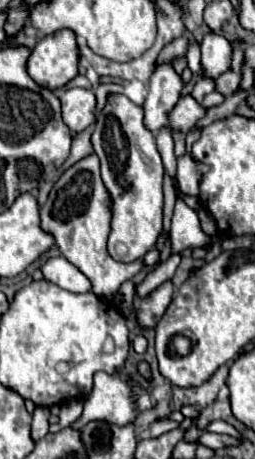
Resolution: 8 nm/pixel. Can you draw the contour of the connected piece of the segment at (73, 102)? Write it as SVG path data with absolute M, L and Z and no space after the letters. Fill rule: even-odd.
M66 89L60 97L62 101L62 117L64 123L74 131L84 131L94 123L96 115L96 95L92 89Z

